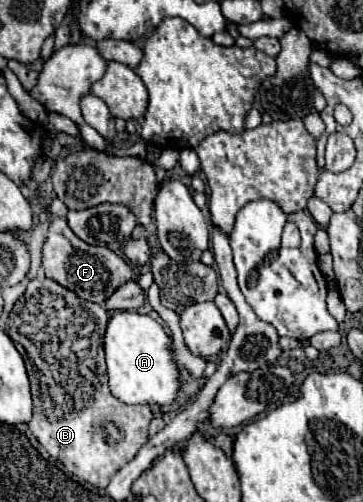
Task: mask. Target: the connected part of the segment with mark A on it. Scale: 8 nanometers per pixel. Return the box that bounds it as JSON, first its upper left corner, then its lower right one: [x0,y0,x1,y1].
[104,311,178,405]

